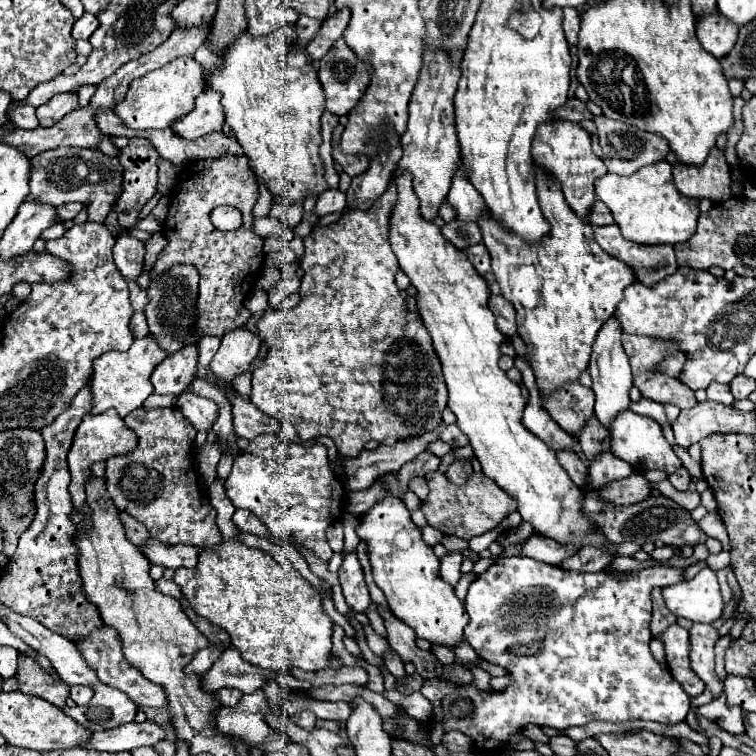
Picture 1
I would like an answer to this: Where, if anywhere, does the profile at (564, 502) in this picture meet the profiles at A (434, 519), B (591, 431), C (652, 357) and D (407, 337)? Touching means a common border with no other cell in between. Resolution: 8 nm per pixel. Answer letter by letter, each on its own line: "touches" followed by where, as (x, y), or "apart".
A: touches (500, 487)
B: apart
C: apart
D: touches (436, 354)

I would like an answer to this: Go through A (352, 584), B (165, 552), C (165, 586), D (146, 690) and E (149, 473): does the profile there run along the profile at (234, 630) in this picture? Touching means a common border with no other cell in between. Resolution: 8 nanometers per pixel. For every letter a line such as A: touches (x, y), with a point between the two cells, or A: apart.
A: apart
B: touches (195, 566)
C: touches (179, 587)
D: apart
E: touches (213, 546)

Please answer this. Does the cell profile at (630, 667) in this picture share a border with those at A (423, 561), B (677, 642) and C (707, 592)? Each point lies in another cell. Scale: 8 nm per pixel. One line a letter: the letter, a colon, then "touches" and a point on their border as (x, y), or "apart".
A: touches (468, 619)
B: touches (677, 682)
C: touches (673, 584)

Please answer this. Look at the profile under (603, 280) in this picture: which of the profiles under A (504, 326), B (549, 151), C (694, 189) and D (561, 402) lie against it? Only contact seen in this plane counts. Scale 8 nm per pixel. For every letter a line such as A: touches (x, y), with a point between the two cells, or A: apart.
A: touches (515, 311)
B: touches (561, 190)
C: apart
D: touches (559, 388)

